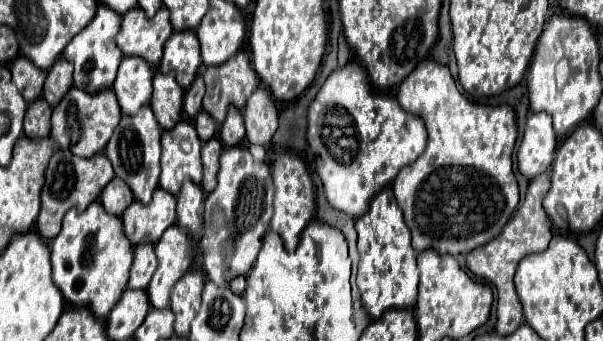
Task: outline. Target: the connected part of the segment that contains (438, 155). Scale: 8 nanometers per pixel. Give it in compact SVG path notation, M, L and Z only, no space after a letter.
M433 59L421 61L415 71L397 87L397 101L409 113L423 117L429 141L427 149L415 163L403 167L393 181L393 193L405 215L405 223L413 235L413 249L419 253L433 247L439 253L469 253L475 247L491 241L519 203L519 187L513 175L513 151L517 141L515 111L509 105L477 105L459 93L447 65Z

